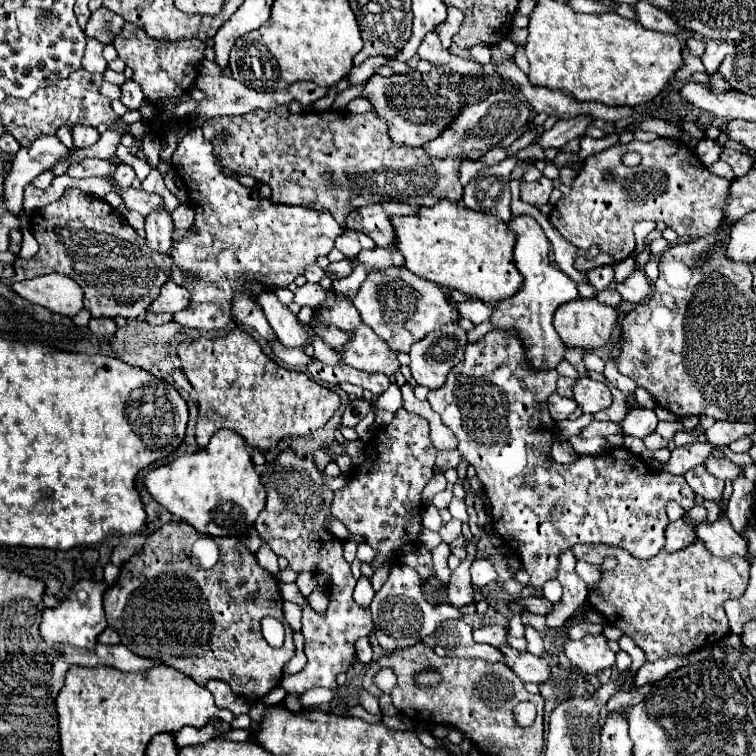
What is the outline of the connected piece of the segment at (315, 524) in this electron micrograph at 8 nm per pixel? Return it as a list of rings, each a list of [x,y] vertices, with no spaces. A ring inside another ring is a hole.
[[[292,449],[278,453],[274,463],[270,463],[268,471],[262,475],[262,485],[266,487],[268,499],[264,511],[254,523],[258,535],[268,541],[270,549],[276,555],[286,557],[290,561],[290,569],[294,569],[296,573],[326,571],[332,575],[330,579],[332,603],[328,605],[328,613],[322,617],[309,604],[302,606],[301,633],[306,639],[304,653],[308,657],[308,663],[300,673],[286,675],[282,679],[282,687],[294,693],[304,693],[306,689],[314,687],[336,689],[338,673],[346,673],[354,661],[354,643],[372,631],[372,617],[368,615],[368,609],[362,609],[354,603],[352,591],[356,579],[352,577],[350,565],[342,557],[342,543],[328,533],[324,523],[326,515],[330,513],[334,493],[324,485],[316,465],[302,455],[296,455]],[[326,541],[330,541],[330,545],[322,547],[322,543]]]

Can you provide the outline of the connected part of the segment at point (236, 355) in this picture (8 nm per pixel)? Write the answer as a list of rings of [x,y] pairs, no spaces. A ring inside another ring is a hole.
[[[236,329],[228,337],[220,339],[196,339],[182,341],[178,345],[178,357],[182,361],[182,371],[198,393],[198,429],[214,433],[218,429],[232,429],[246,439],[246,443],[258,451],[272,451],[286,437],[308,437],[318,427],[322,427],[334,411],[340,407],[340,397],[330,387],[322,387],[312,381],[306,373],[288,371],[264,355],[262,347],[252,335]]]

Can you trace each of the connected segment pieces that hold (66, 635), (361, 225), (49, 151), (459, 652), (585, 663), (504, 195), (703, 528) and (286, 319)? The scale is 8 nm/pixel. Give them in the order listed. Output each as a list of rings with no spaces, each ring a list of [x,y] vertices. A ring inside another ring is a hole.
[[[82,579],[78,581],[68,597],[54,609],[46,609],[42,613],[42,623],[40,623],[40,635],[48,643],[66,643],[74,647],[82,647],[92,651],[96,645],[98,635],[108,627],[106,615],[104,615],[104,605],[102,605],[102,595],[108,589],[104,581],[92,581],[92,579]]]
[[[396,201],[374,203],[374,205],[366,205],[362,209],[352,211],[346,217],[346,227],[366,233],[380,247],[392,247],[394,245],[392,217],[394,215],[412,215],[416,211],[418,211],[418,207],[412,207],[406,203],[396,203]]]
[[[40,137],[30,147],[20,147],[12,159],[12,169],[4,179],[2,199],[12,215],[22,211],[22,189],[44,169],[56,165],[62,157],[68,155],[68,149],[56,137]]]
[[[454,619],[448,623],[442,623],[424,643],[434,649],[440,657],[468,657],[468,659],[484,659],[484,661],[502,661],[504,655],[500,655],[500,649],[492,645],[480,645],[474,643],[472,635],[468,633],[468,627],[464,621]]]
[[[588,635],[580,641],[570,639],[564,645],[564,653],[572,667],[586,675],[600,673],[614,665],[614,653],[608,649],[604,635]]]
[[[506,157],[494,167],[484,167],[464,187],[464,205],[488,215],[500,217],[504,223],[512,219],[510,211],[510,171],[516,167],[514,157]]]
[[[726,517],[718,519],[716,523],[700,523],[696,527],[696,535],[706,543],[708,551],[716,557],[728,559],[732,555],[748,555],[748,541],[732,529]]]
[[[264,291],[258,297],[258,305],[264,309],[268,325],[286,347],[304,347],[306,343],[310,343],[310,337],[300,327],[296,315],[292,315],[272,291]]]

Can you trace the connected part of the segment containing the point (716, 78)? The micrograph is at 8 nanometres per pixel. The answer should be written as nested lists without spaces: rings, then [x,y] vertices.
[[[716,71],[716,73],[708,75],[708,79],[710,79],[708,87],[710,87],[710,91],[712,91],[712,93],[724,93],[724,91],[730,91],[730,89],[732,89],[732,87],[728,87],[728,81],[722,77],[722,73],[720,73],[720,71]]]

